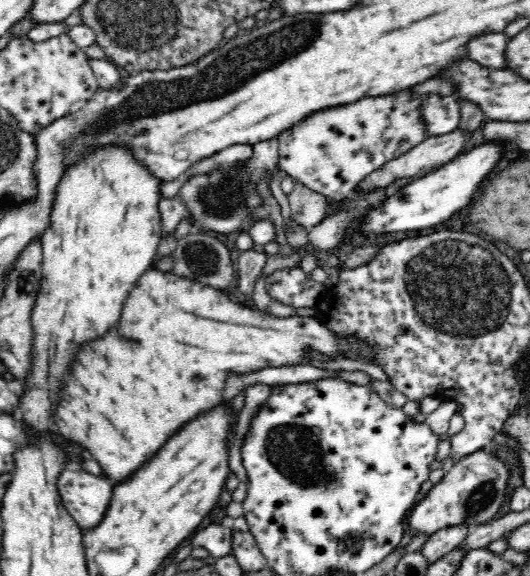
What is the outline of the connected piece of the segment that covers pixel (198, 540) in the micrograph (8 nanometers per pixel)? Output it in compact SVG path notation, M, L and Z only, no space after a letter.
M211 523L196 531L188 542L195 547L204 547L211 557L225 557L232 553L232 529L222 523Z

